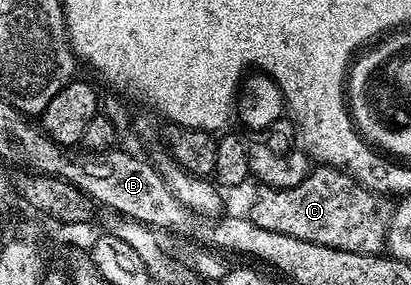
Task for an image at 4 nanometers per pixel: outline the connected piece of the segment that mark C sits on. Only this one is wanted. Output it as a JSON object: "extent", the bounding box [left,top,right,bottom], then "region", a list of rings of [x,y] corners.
{"extent":[248,166,395,254],"region":[[[318,166],[300,186],[263,187],[260,192],[248,209],[248,215],[256,226],[264,226],[264,230],[276,230],[292,238],[304,238],[304,242],[352,250],[356,254],[378,254],[387,247],[386,235],[395,205],[341,168]]]}

